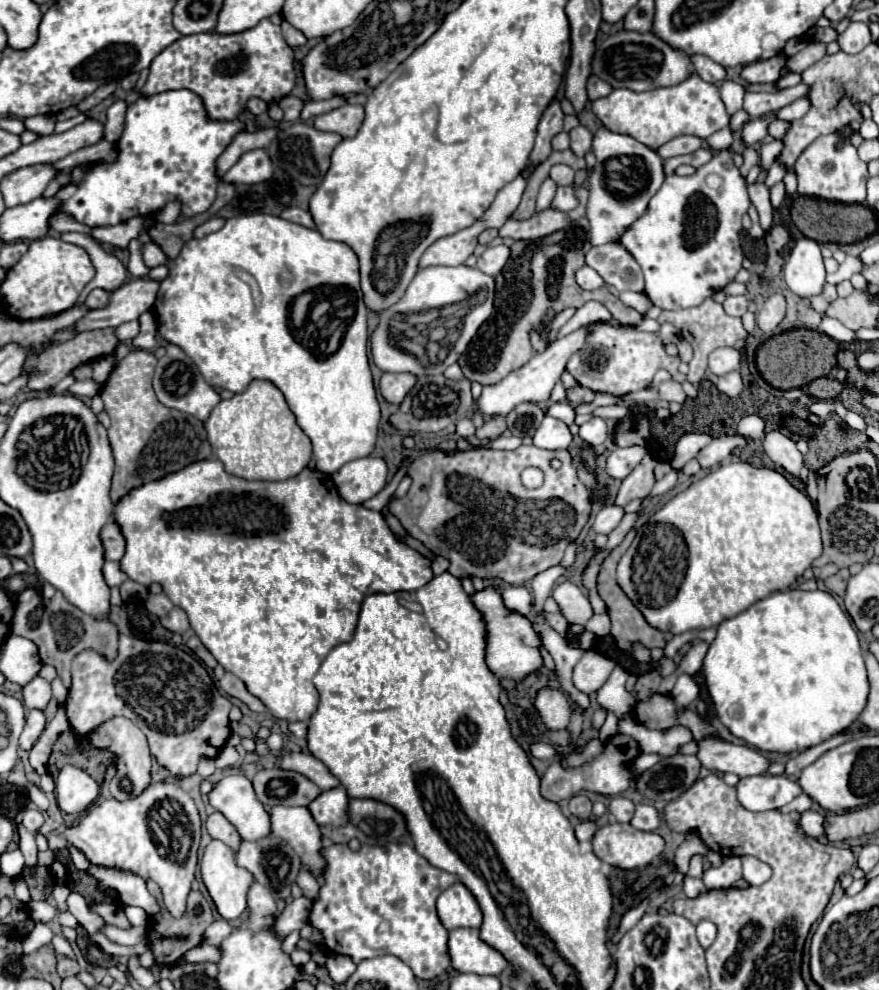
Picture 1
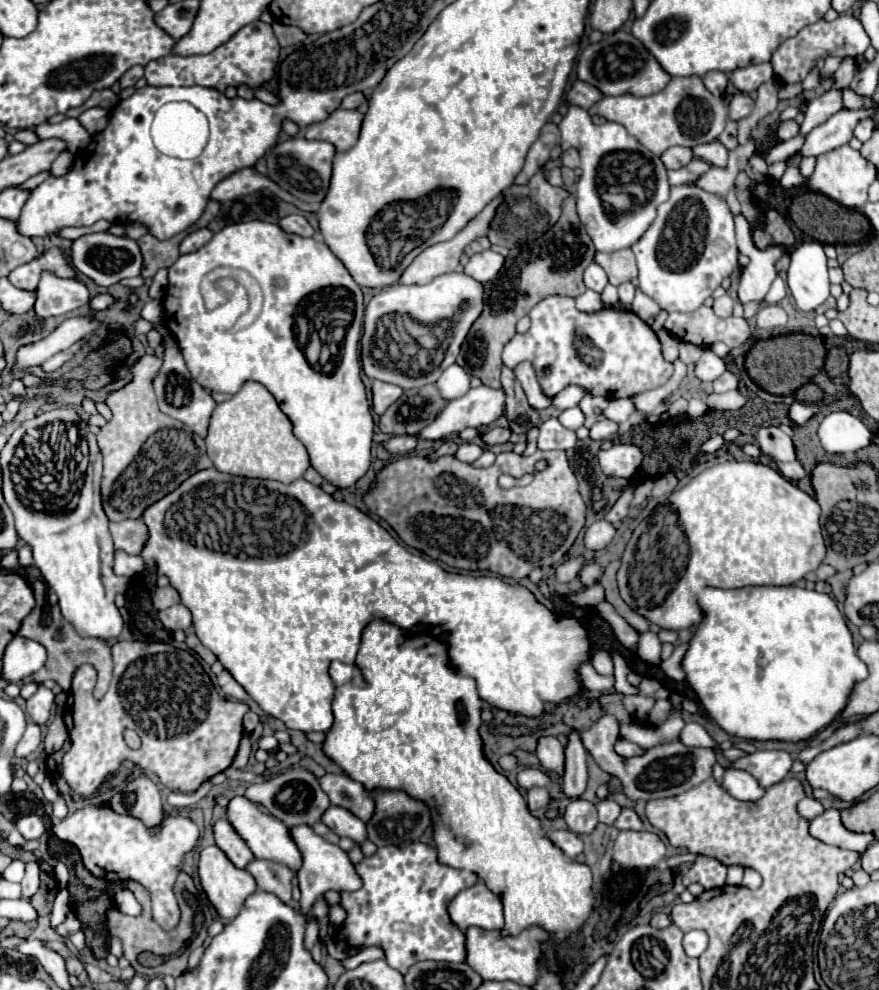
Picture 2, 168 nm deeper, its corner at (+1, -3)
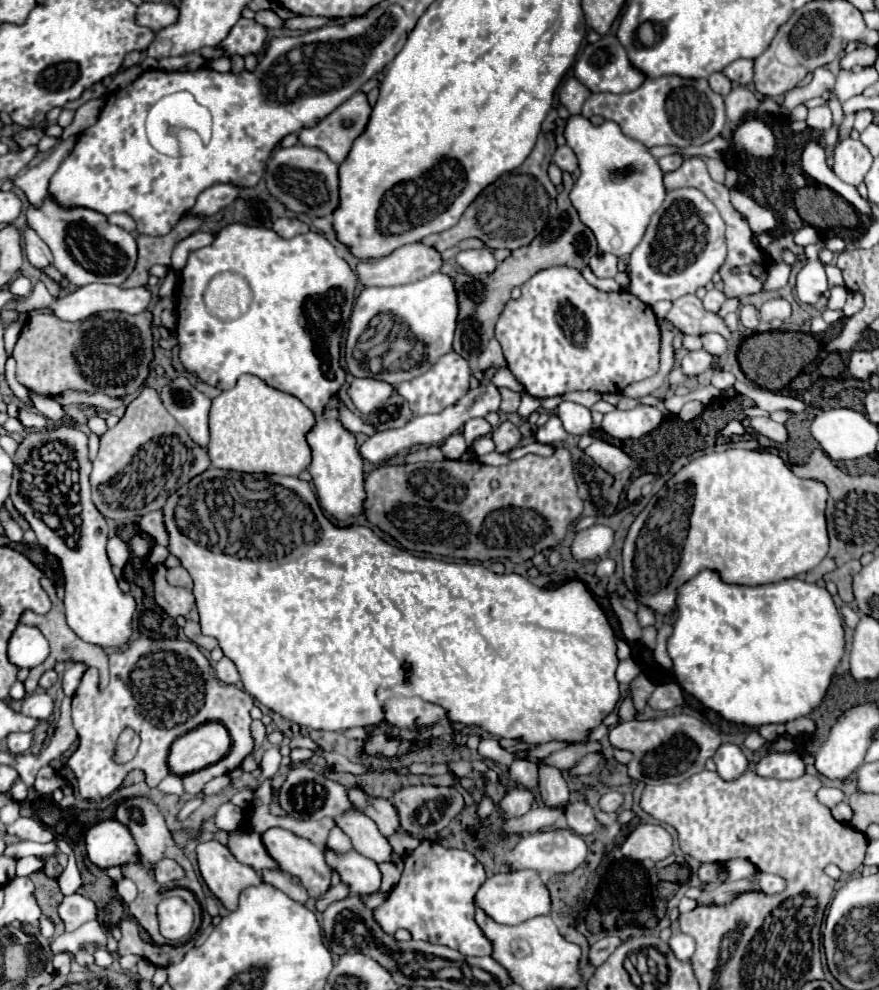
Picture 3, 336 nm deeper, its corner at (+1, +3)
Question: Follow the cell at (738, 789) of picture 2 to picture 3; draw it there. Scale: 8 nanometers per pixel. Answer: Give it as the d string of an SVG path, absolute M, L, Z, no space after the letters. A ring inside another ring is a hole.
M723 743L715 755L713 755L713 761L717 765L717 773L723 777L723 779L735 779L737 775L741 775L749 763L747 763L747 757L743 755L741 747L735 745L735 743Z

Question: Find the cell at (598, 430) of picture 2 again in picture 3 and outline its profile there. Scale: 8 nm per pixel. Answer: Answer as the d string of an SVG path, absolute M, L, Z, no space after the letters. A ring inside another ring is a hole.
M637 405L633 409L621 411L613 409L603 415L603 429L615 439L639 439L641 435L653 431L663 421L657 407Z

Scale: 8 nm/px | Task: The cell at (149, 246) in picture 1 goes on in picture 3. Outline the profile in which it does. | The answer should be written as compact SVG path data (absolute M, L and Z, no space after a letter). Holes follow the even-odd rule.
M49 195L43 199L41 207L29 205L27 223L37 235L49 245L53 253L53 265L61 273L61 277L71 285L89 285L89 283L109 283L121 285L131 271L135 269L137 261L137 243L135 237L111 223L99 211L87 207L61 207Z

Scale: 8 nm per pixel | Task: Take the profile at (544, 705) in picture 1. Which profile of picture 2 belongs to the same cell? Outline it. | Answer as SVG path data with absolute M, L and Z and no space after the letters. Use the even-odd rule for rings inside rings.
M543 735L537 741L537 757L549 773L563 773L563 745L553 735Z

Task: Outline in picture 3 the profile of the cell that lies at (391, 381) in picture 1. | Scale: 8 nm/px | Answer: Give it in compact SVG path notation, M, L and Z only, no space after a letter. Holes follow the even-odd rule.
M353 379L347 393L361 413L369 413L373 407L377 407L377 403L383 403L393 395L393 387L377 379Z

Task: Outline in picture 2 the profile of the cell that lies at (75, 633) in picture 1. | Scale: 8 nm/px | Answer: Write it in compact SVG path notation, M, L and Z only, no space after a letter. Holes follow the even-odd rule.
M57 605L51 607L49 615L51 615L49 623L47 623L47 625L41 625L39 609L33 609L33 613L29 613L29 615L23 619L21 627L19 627L19 633L21 633L21 635L25 635L27 639L33 639L33 641L39 641L39 643L47 649L47 655L49 655L47 665L45 665L41 671L37 671L37 673L33 675L33 681L35 681L35 683L41 683L41 681L45 681L45 679L53 679L63 691L67 691L69 685L71 685L73 669L75 669L77 665L81 665L81 663L91 663L91 665L97 669L97 673L99 673L99 679L101 679L101 695L103 695L103 693L107 691L107 687L109 687L111 673L113 673L113 659L111 659L111 647L109 647L109 643L107 643L105 639L81 637L81 635L73 629L73 625L61 615L61 611L59 611Z

